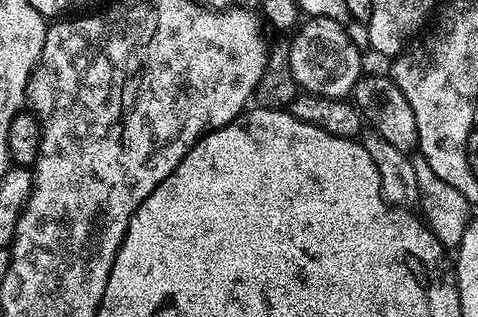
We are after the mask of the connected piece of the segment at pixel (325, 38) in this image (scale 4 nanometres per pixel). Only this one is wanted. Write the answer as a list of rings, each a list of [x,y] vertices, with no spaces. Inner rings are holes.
[[[311,17],[304,23],[306,25],[302,24],[289,41],[291,75],[295,75],[298,86],[304,92],[314,93],[316,97],[348,98],[353,92],[355,83],[363,75],[362,50],[357,49],[355,43],[351,43],[351,39],[347,39],[340,21]]]

